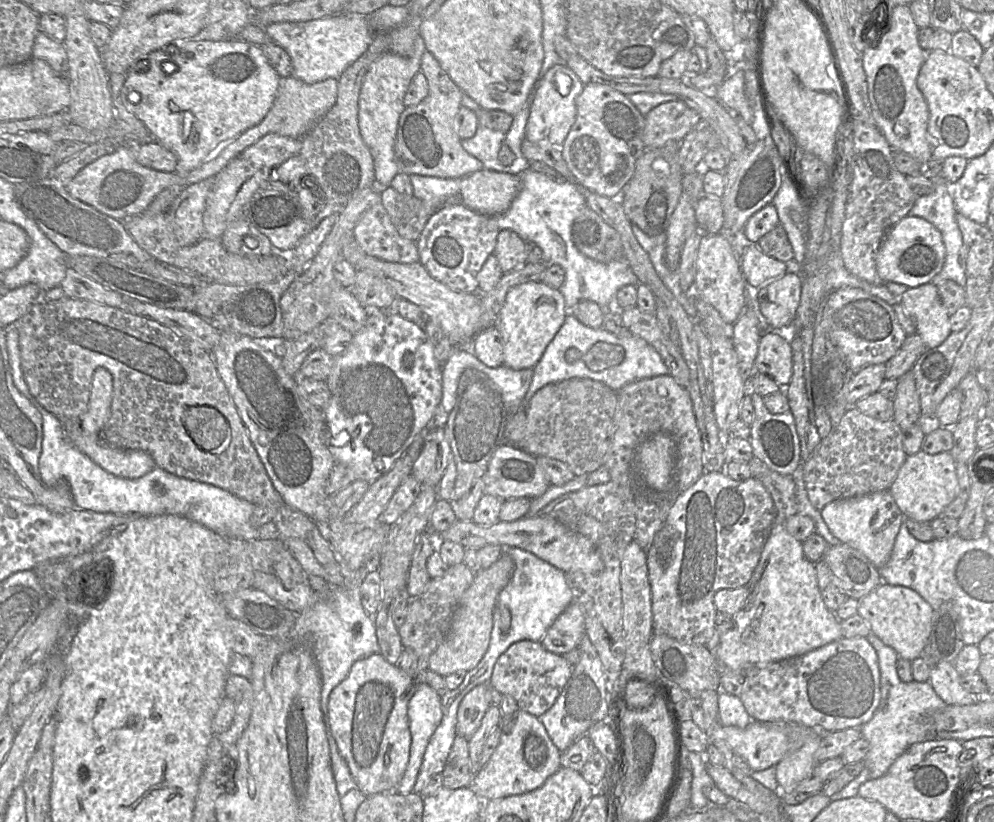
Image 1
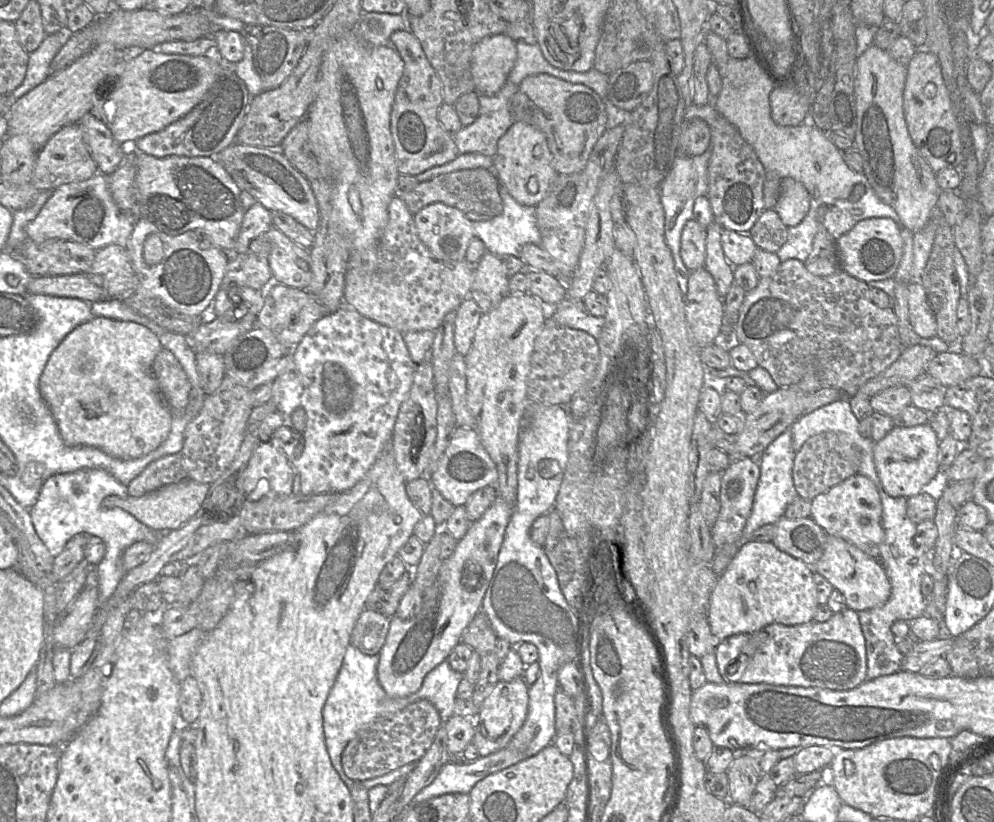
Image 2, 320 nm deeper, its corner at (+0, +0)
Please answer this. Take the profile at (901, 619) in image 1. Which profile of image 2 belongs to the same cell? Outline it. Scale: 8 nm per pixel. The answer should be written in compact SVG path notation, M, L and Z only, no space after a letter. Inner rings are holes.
M829 535L823 555L812 568L841 592L847 607L854 611L880 607L891 596L891 583L879 559L842 538Z

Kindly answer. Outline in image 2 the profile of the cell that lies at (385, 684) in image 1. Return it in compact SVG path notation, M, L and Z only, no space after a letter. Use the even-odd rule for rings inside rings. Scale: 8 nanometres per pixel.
M497 496L482 517L470 524L453 554L441 564L436 581L423 591L421 611L408 620L390 619L386 641L380 651L377 679L391 698L416 693L425 678L461 642L462 633L481 610L492 579L506 527L513 509Z

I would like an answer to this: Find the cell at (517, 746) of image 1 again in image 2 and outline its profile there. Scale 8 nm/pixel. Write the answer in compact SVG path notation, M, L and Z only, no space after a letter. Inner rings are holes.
M523 677L509 682L498 681L489 696L483 701L474 718L475 734L472 743L480 757L488 756L503 749L524 724L529 705L529 685Z

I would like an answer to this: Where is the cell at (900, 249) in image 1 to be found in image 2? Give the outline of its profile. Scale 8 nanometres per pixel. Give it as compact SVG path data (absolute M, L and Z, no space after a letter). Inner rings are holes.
M869 218L858 222L836 241L842 270L864 282L894 278L903 252L901 231L901 225L890 218Z

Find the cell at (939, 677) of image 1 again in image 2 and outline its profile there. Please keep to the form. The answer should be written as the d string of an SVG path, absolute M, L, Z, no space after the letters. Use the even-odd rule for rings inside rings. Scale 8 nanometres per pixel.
M856 474L819 494L811 504L811 518L828 535L842 538L879 559L879 547L884 541L885 532L882 526L881 498L872 480Z

